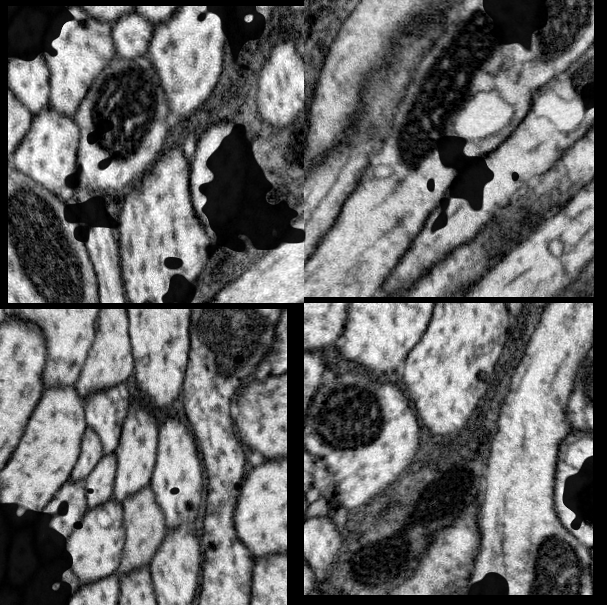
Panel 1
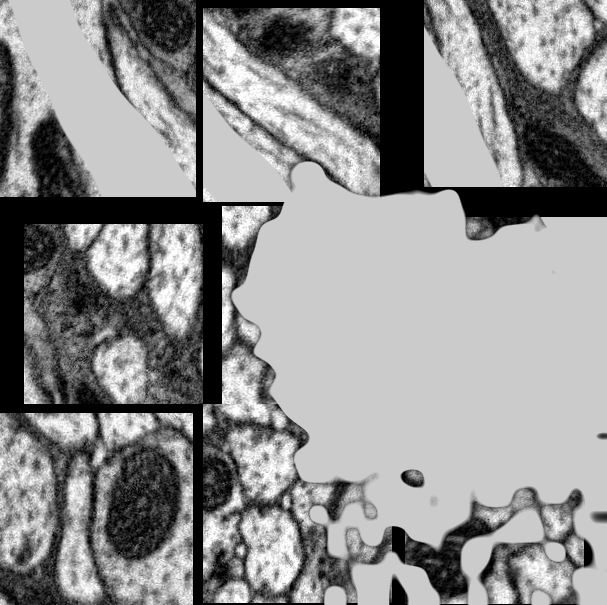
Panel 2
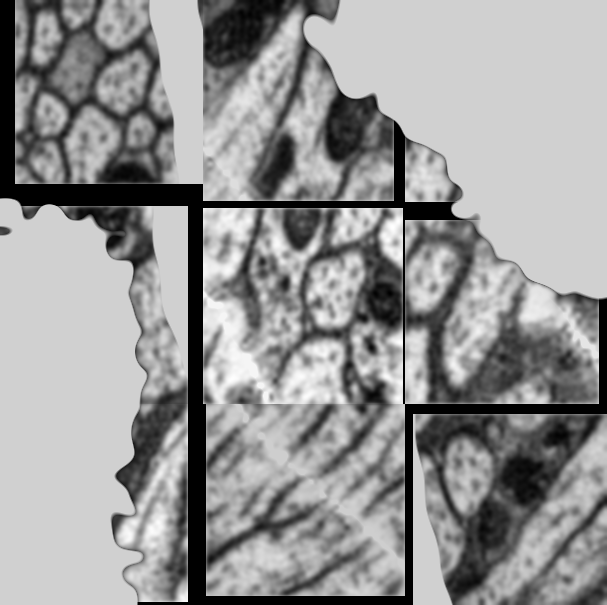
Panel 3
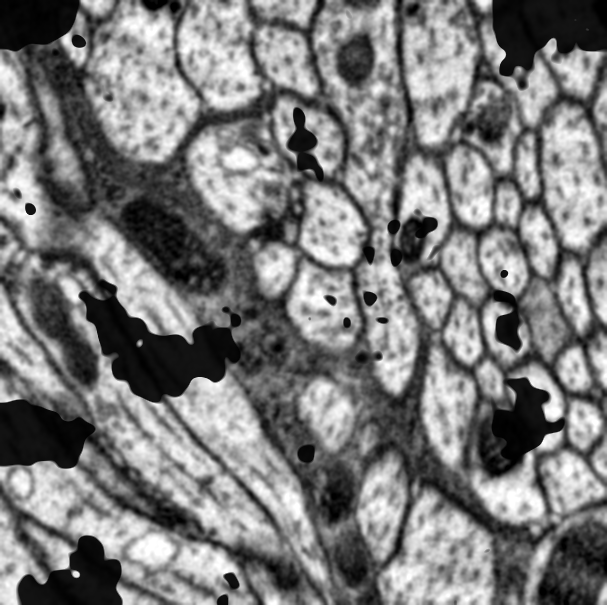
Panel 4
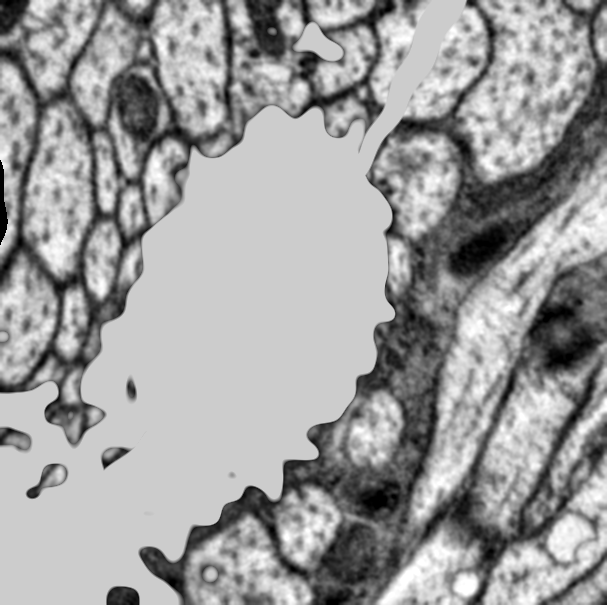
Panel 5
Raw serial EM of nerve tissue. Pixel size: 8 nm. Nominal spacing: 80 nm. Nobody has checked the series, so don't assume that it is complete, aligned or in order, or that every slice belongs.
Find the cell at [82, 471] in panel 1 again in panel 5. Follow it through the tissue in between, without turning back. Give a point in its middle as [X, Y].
[107, 182]

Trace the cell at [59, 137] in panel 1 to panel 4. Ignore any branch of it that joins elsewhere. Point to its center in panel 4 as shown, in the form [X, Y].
[569, 484]

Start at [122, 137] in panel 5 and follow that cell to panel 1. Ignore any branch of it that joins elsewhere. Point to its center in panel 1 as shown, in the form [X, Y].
[106, 412]

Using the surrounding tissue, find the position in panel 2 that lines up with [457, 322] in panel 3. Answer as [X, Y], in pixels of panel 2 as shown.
[196, 297]

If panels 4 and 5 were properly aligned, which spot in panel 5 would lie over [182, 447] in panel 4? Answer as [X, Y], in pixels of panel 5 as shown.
[510, 428]

